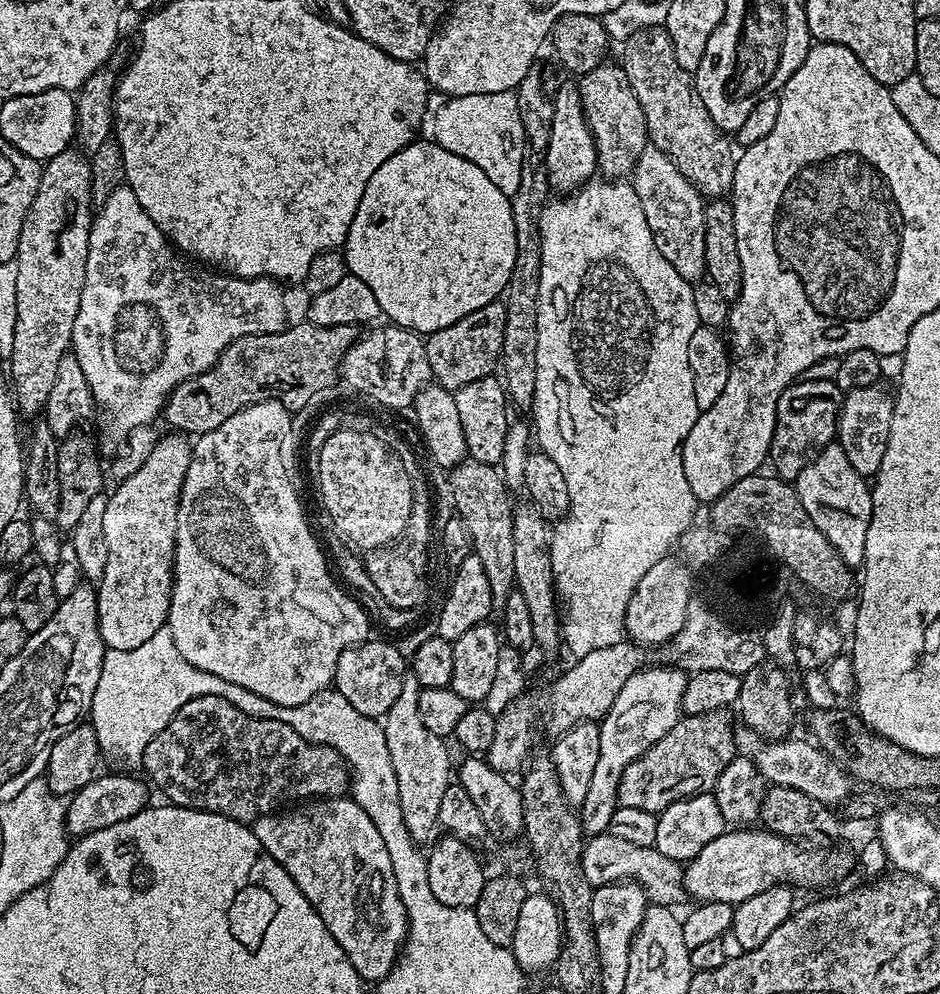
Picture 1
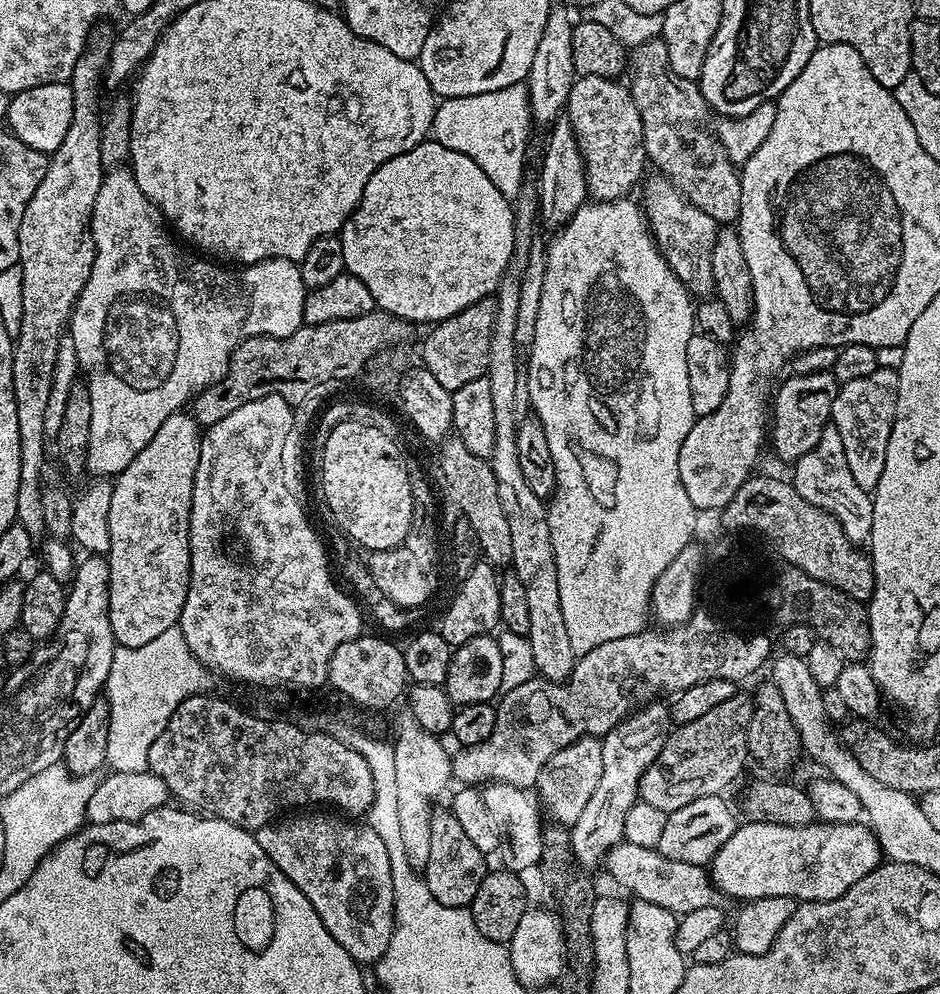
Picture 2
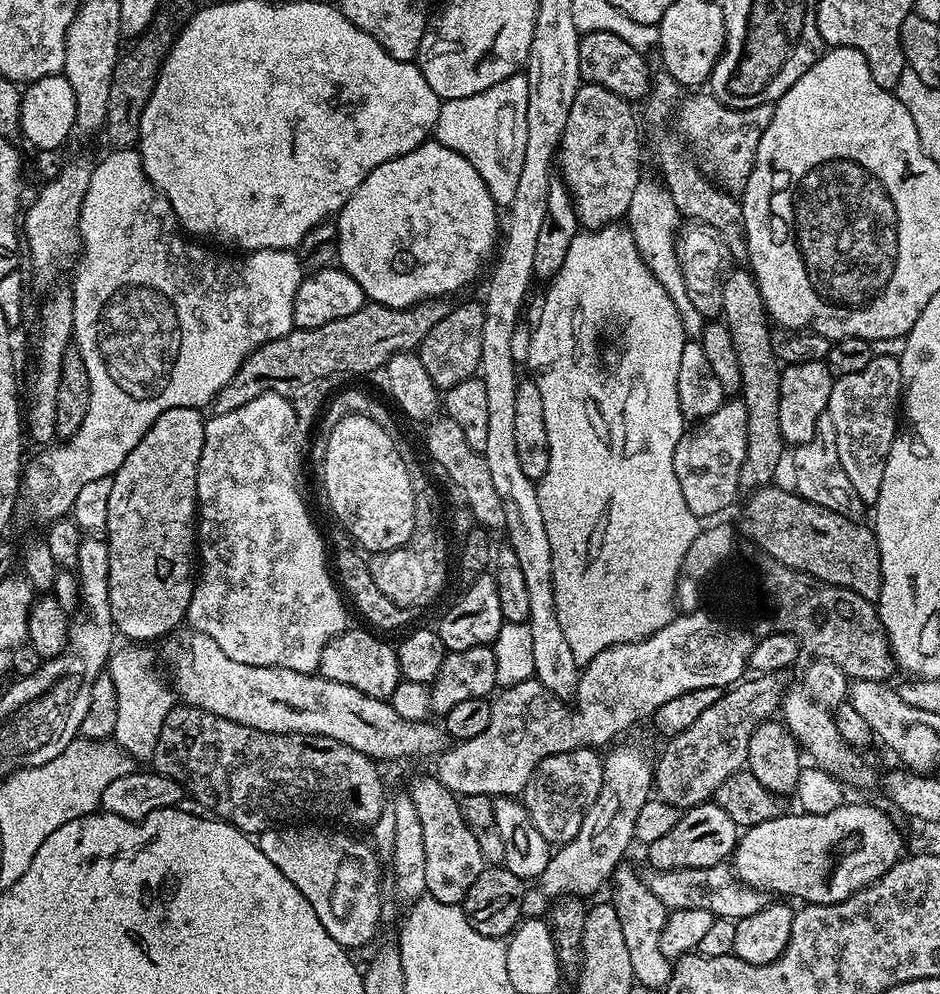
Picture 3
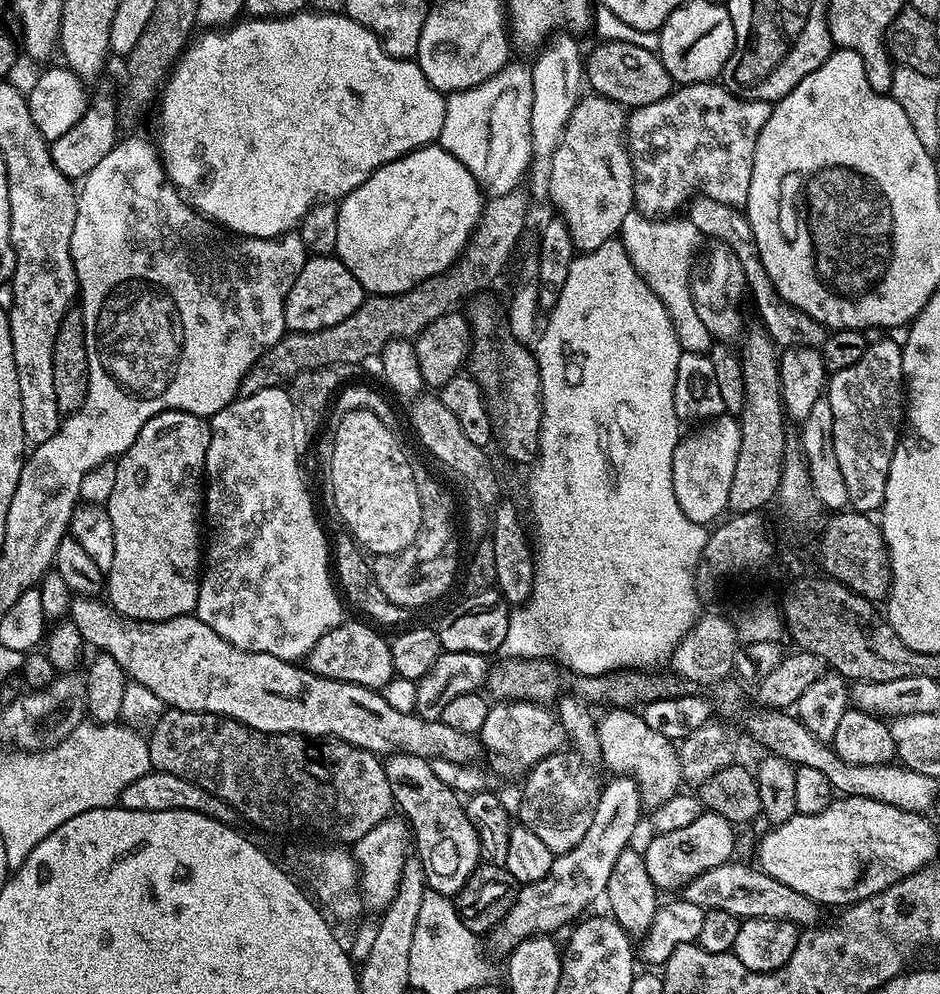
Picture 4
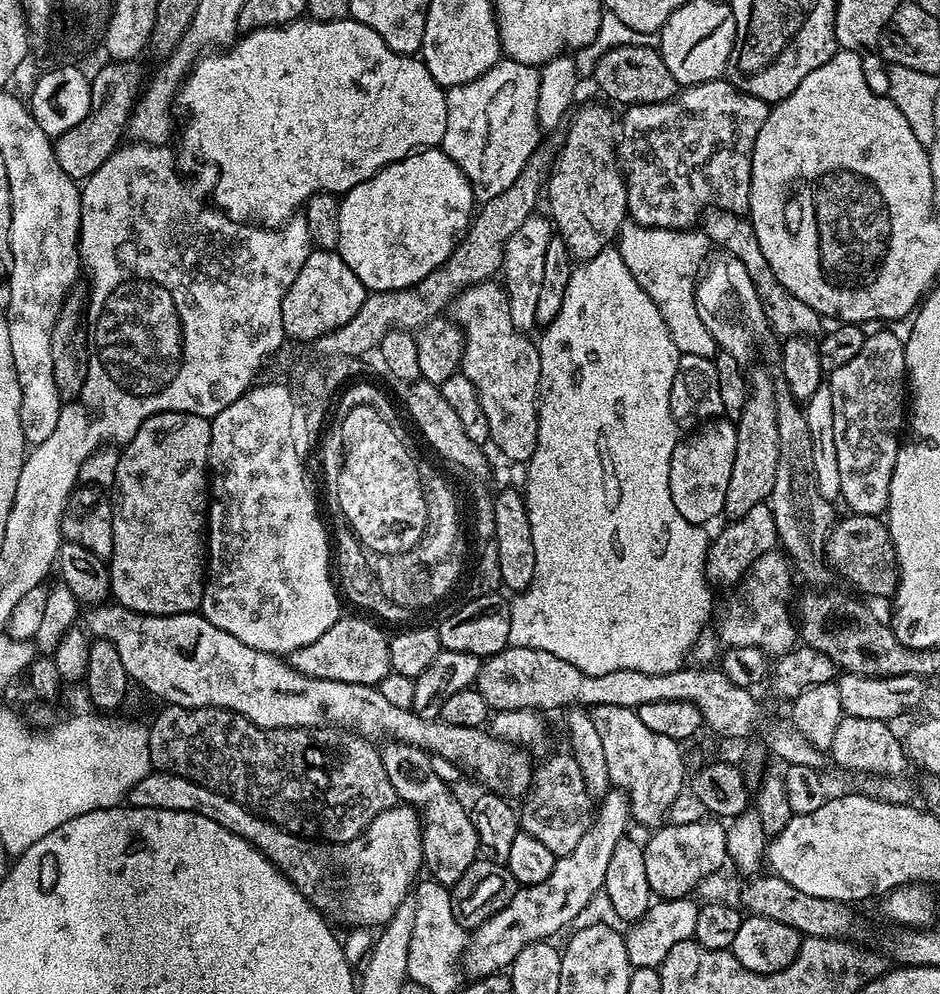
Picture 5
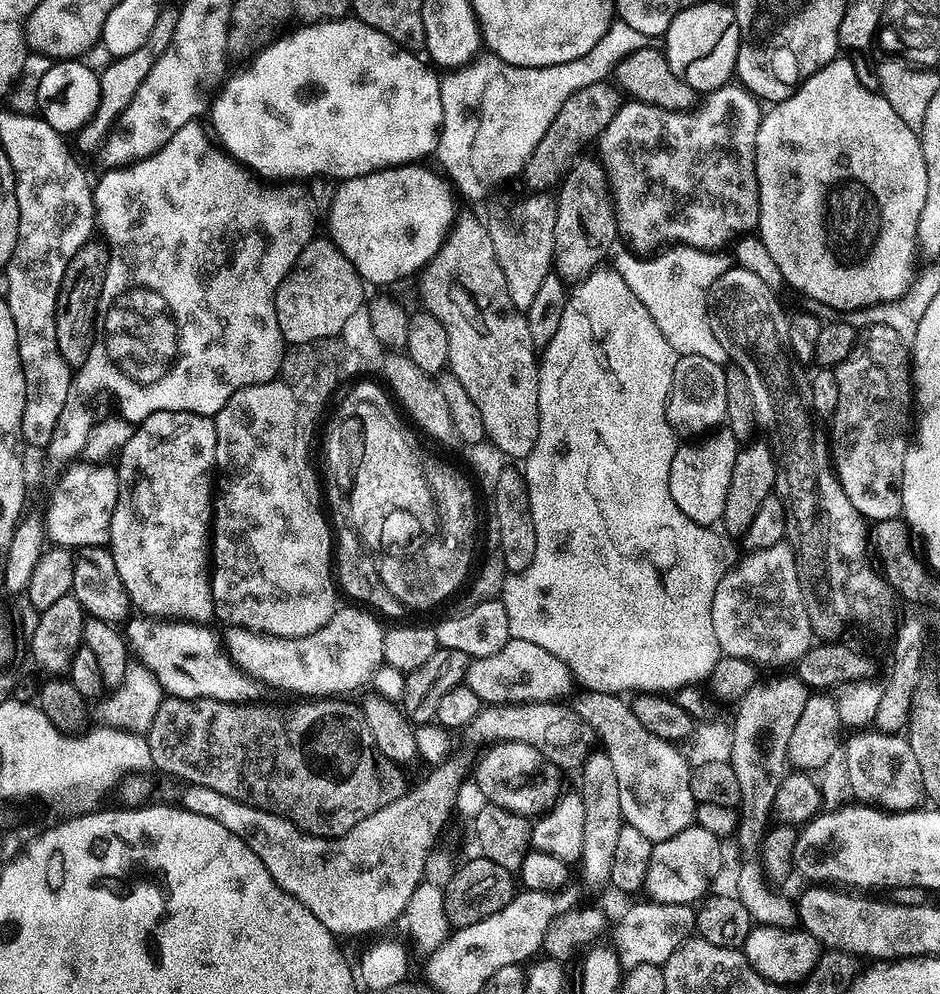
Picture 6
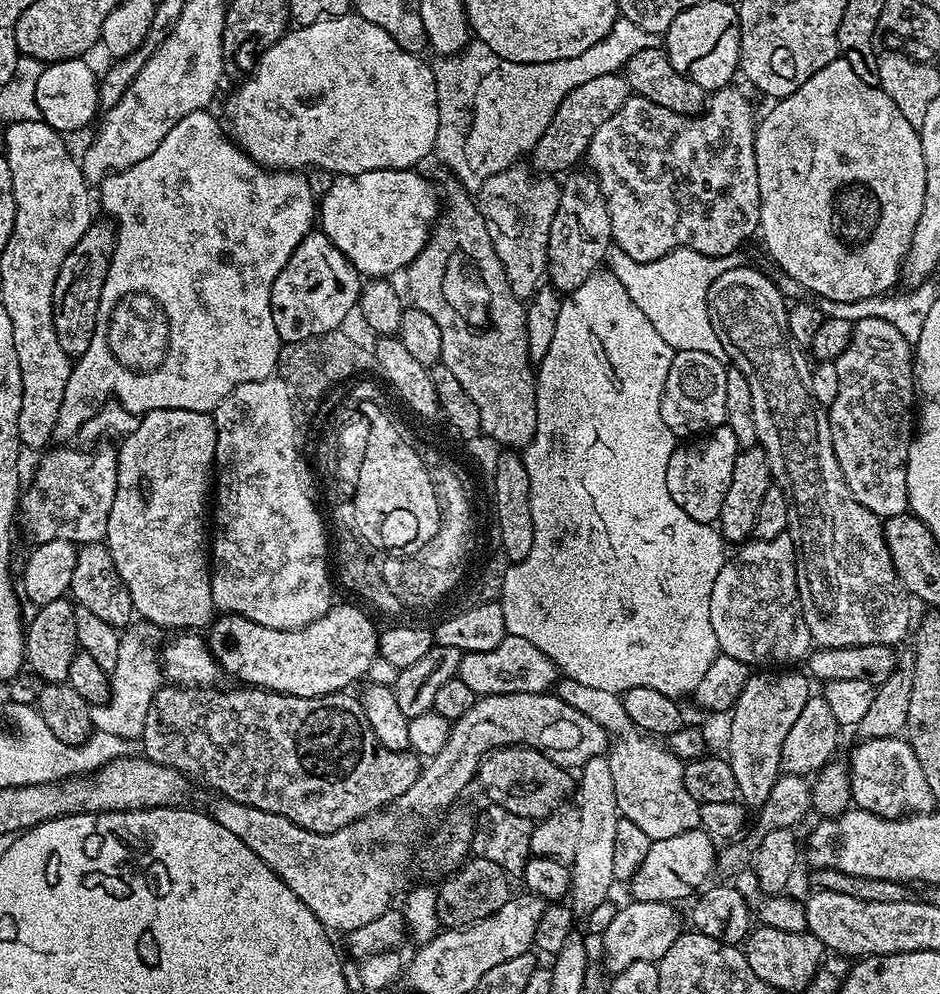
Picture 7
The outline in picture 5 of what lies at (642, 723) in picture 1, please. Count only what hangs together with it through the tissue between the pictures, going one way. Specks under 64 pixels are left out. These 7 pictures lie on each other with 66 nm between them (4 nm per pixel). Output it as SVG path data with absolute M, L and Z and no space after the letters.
M610 790L599 803L597 812L593 817L591 826L574 850L570 850L568 856L557 859L554 870L550 870L550 878L546 882L529 884L517 887L514 898L510 898L508 905L498 914L494 914L487 922L478 929L475 929L467 937L464 955L462 957L462 968L465 973L469 972L469 977L479 978L482 976L494 976L508 970L519 951L532 943L547 941L552 938L555 932L560 932L571 920L576 920L588 908L588 903L597 895L601 895L606 878L606 866L610 866L610 858L614 854L618 842L625 839L628 824L631 825L631 801L626 792L622 790Z

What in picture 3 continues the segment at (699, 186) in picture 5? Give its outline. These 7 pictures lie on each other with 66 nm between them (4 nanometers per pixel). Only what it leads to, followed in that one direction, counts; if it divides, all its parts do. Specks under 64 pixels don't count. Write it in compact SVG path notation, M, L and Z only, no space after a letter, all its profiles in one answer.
M700 90L681 99L674 113L674 124L691 151L702 161L705 173L710 174L724 191L740 194L754 170L758 142L762 142L762 134L766 126L770 126L772 109L773 105L768 102L749 108L731 108Z

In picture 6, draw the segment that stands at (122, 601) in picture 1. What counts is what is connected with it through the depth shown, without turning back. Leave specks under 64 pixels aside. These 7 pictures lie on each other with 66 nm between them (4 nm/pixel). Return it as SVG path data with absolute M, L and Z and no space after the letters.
M155 412L150 414L142 424L135 425L135 432L123 449L118 453L118 461L115 465L116 477L118 478L118 502L114 506L114 514L110 522L110 538L108 544L114 558L114 566L118 570L118 578L121 579L122 586L128 595L128 603L137 613L149 616L163 618L165 621L195 621L197 624L207 625L214 616L214 601L212 598L212 581L210 579L210 529L212 527L212 509L214 507L214 465L216 463L216 421L211 416L199 416L193 412Z

